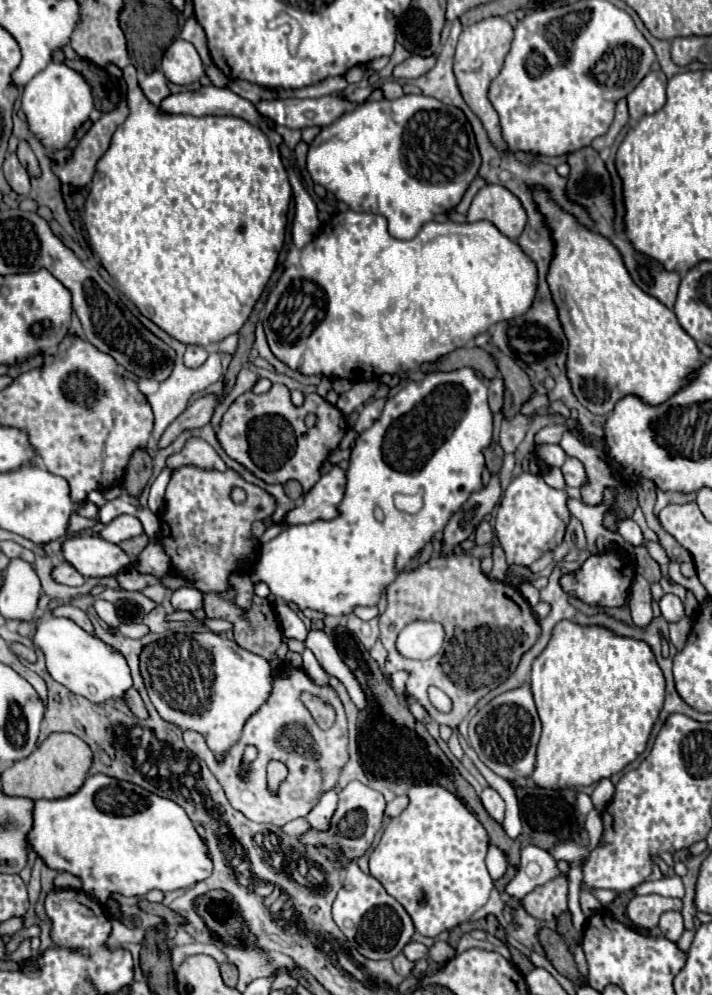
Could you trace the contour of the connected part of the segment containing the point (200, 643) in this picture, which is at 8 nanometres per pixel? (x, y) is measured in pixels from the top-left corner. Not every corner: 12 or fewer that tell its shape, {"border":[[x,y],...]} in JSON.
{"border":[[210,630],[144,646],[158,714],[216,756],[272,690],[266,658]]}

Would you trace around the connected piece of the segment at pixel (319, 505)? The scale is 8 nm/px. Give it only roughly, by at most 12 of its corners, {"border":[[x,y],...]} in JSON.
{"border":[[332,464],[292,512],[288,524],[332,520],[346,472]]}

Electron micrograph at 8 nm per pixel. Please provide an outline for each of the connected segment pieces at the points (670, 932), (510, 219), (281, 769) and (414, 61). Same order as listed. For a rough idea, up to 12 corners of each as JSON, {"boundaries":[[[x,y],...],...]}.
{"boundaries":[[[664,912],[658,928],[676,942],[682,932],[682,914]],[[486,184],[472,200],[468,222],[488,220],[516,240],[522,202],[500,184]],[[278,760],[268,762],[268,786],[272,790],[286,778],[288,768]],[[406,58],[392,70],[394,78],[418,78],[436,58]]]}

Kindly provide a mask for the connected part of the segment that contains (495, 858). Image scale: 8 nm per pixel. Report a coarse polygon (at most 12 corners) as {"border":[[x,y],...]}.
{"border":[[496,846],[488,848],[486,866],[498,880],[506,872],[504,852]]}

